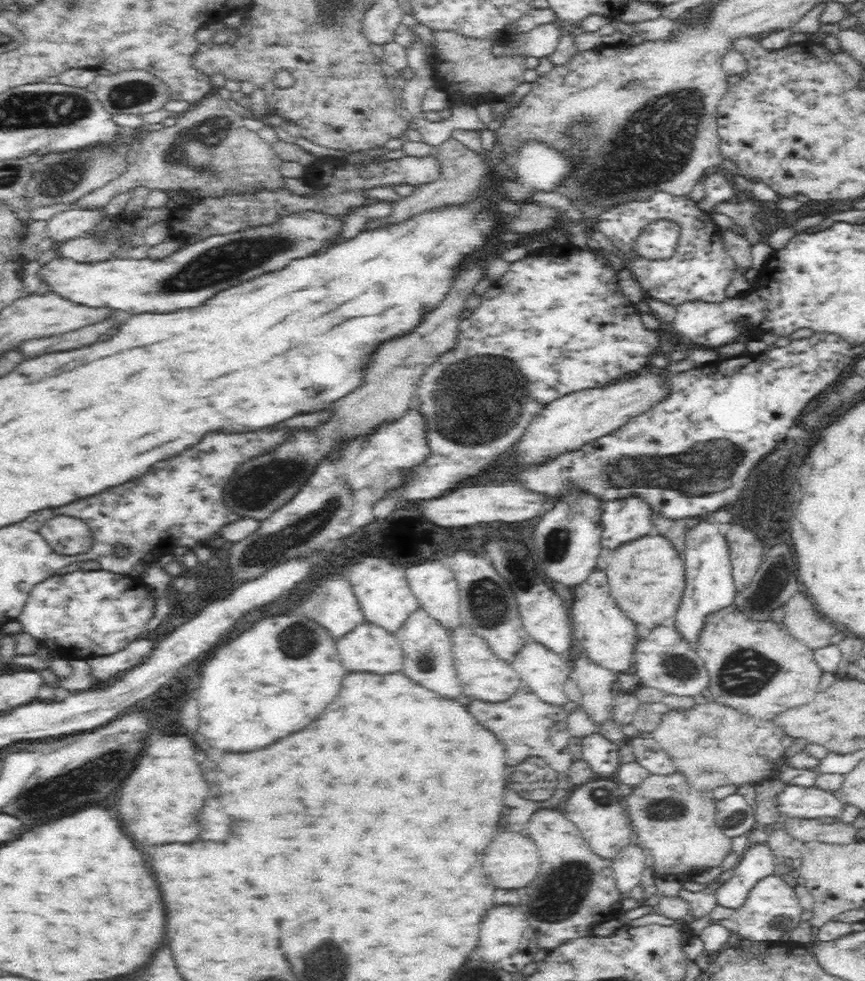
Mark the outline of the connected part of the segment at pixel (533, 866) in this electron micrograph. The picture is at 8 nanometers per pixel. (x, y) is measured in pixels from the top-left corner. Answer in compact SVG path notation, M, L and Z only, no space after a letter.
M506 830L492 840L484 854L484 872L496 888L526 888L538 876L541 862L537 846L526 833Z

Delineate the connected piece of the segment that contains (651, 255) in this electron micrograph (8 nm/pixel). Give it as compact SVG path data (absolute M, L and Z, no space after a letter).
M668 220L650 224L636 240L634 249L647 259L667 259L676 248L678 228Z

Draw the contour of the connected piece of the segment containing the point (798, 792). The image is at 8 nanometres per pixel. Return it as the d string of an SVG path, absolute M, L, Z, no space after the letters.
M786 785L776 798L776 803L780 815L790 818L830 818L836 821L840 820L846 805L835 792L796 785Z

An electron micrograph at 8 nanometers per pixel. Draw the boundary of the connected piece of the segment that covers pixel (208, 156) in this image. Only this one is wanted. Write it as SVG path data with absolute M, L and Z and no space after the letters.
M214 90L208 96L204 96L200 104L192 105L190 109L180 114L174 126L155 130L148 137L144 136L133 162L126 166L126 171L116 180L108 182L106 186L94 190L92 194L86 194L84 198L71 204L78 210L86 210L86 208L96 210L96 208L106 207L110 200L121 192L127 192L140 186L150 190L196 194L199 202L215 202L220 198L224 200L228 200L228 198L254 200L264 190L271 190L274 194L276 194L276 190L285 190L284 177L280 174L280 170L284 170L284 161L274 152L272 145L265 142L264 138L260 138L260 134L257 132L249 130L243 120L244 117L234 113L227 100Z

